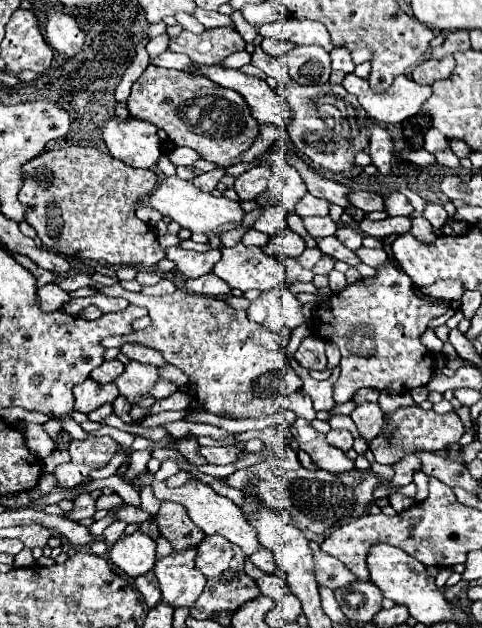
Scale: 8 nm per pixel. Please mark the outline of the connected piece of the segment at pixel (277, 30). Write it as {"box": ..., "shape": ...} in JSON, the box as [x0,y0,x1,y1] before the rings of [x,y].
{"box":[257,18,333,52],"shape":[[[285,18],[279,22],[263,24],[257,28],[261,36],[271,36],[277,40],[291,40],[295,44],[319,44],[327,52],[333,50],[333,44],[329,40],[329,32],[319,22],[305,22],[295,18]]]}

